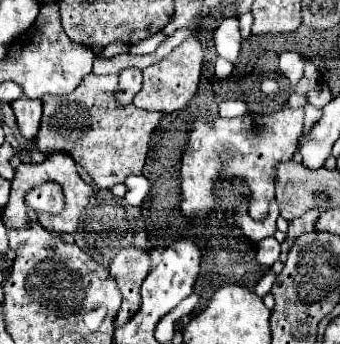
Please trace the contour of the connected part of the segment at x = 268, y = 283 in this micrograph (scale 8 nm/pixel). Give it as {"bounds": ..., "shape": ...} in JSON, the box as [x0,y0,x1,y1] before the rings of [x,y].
{"bounds":[254,269,276,297],"shape":[[[270,269],[270,271],[258,281],[258,285],[254,287],[254,293],[256,293],[258,297],[264,297],[264,295],[270,291],[270,287],[272,287],[274,281],[276,281],[276,273]]]}

